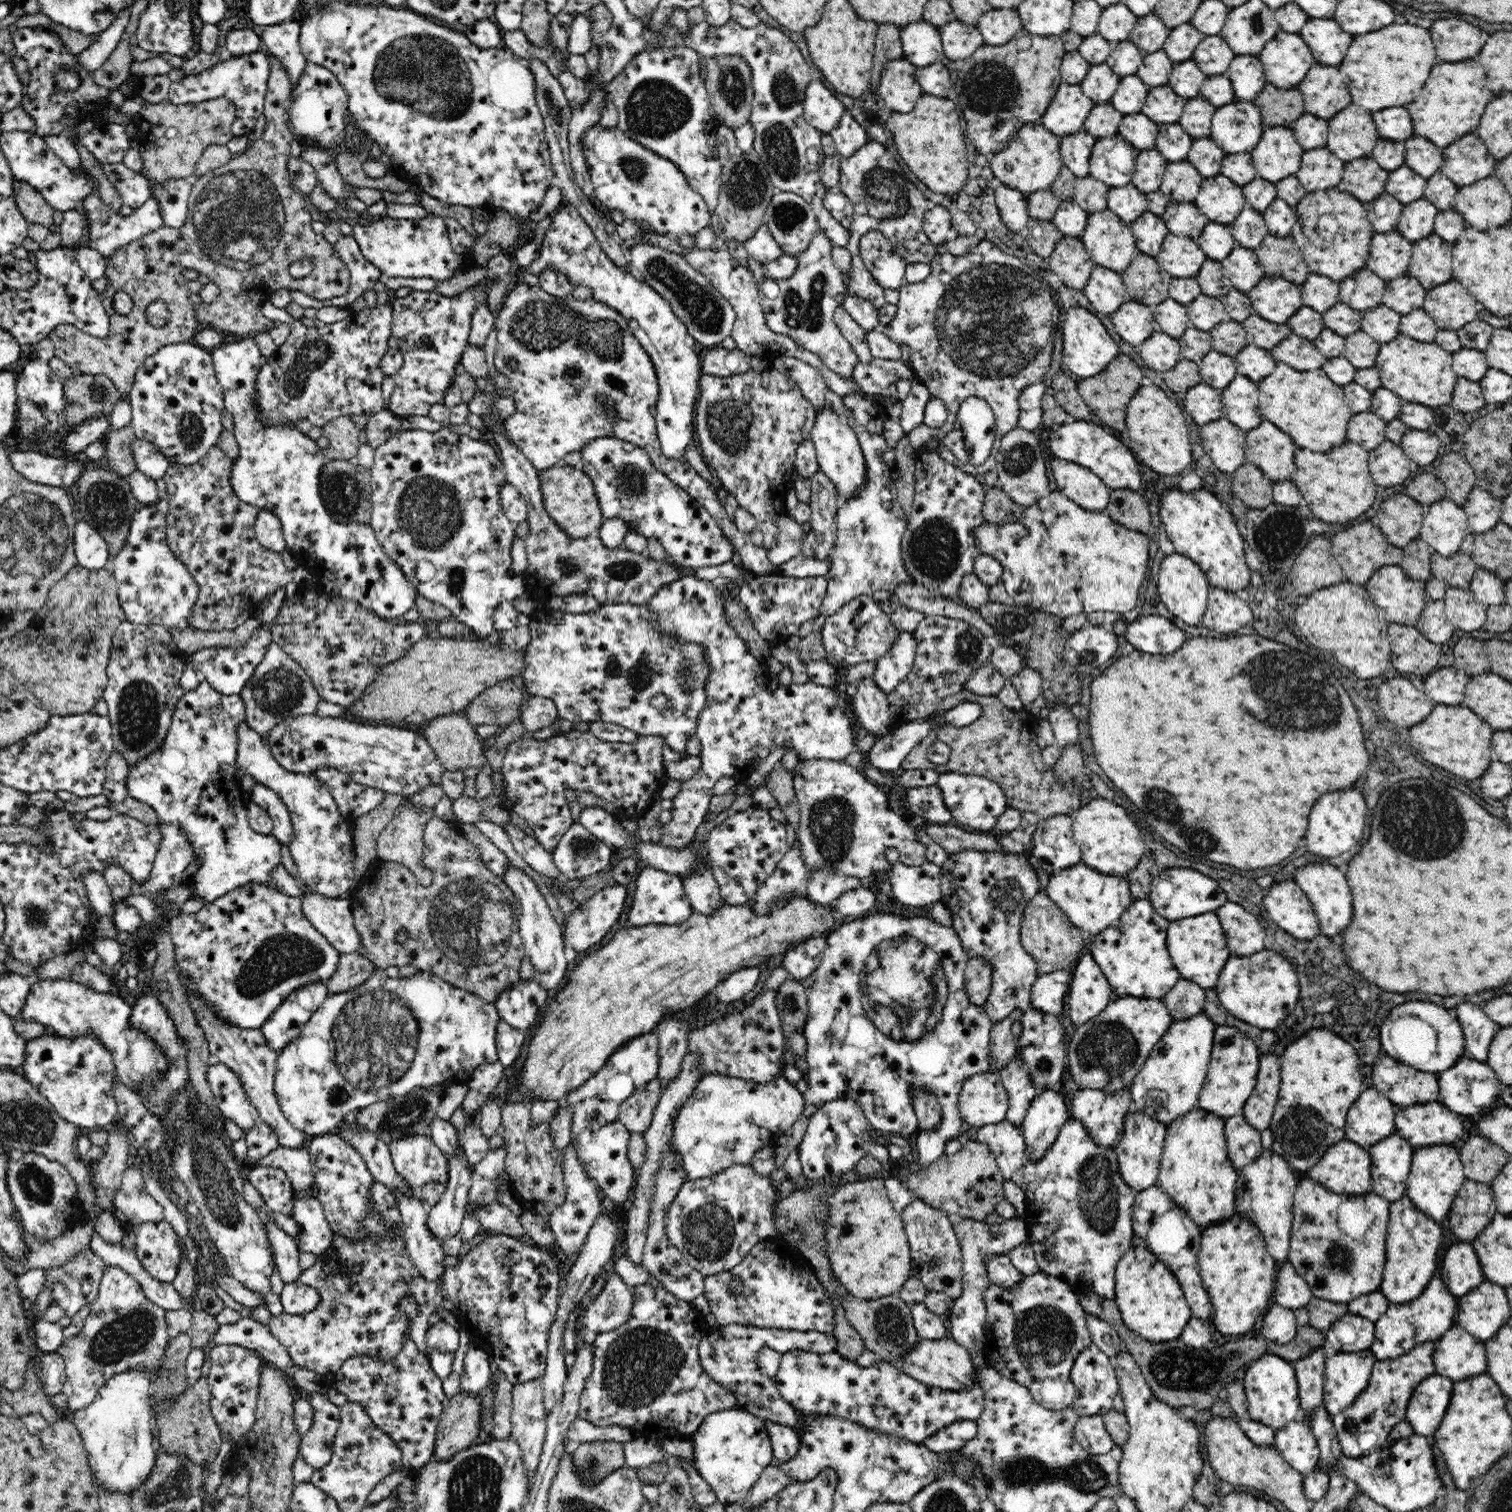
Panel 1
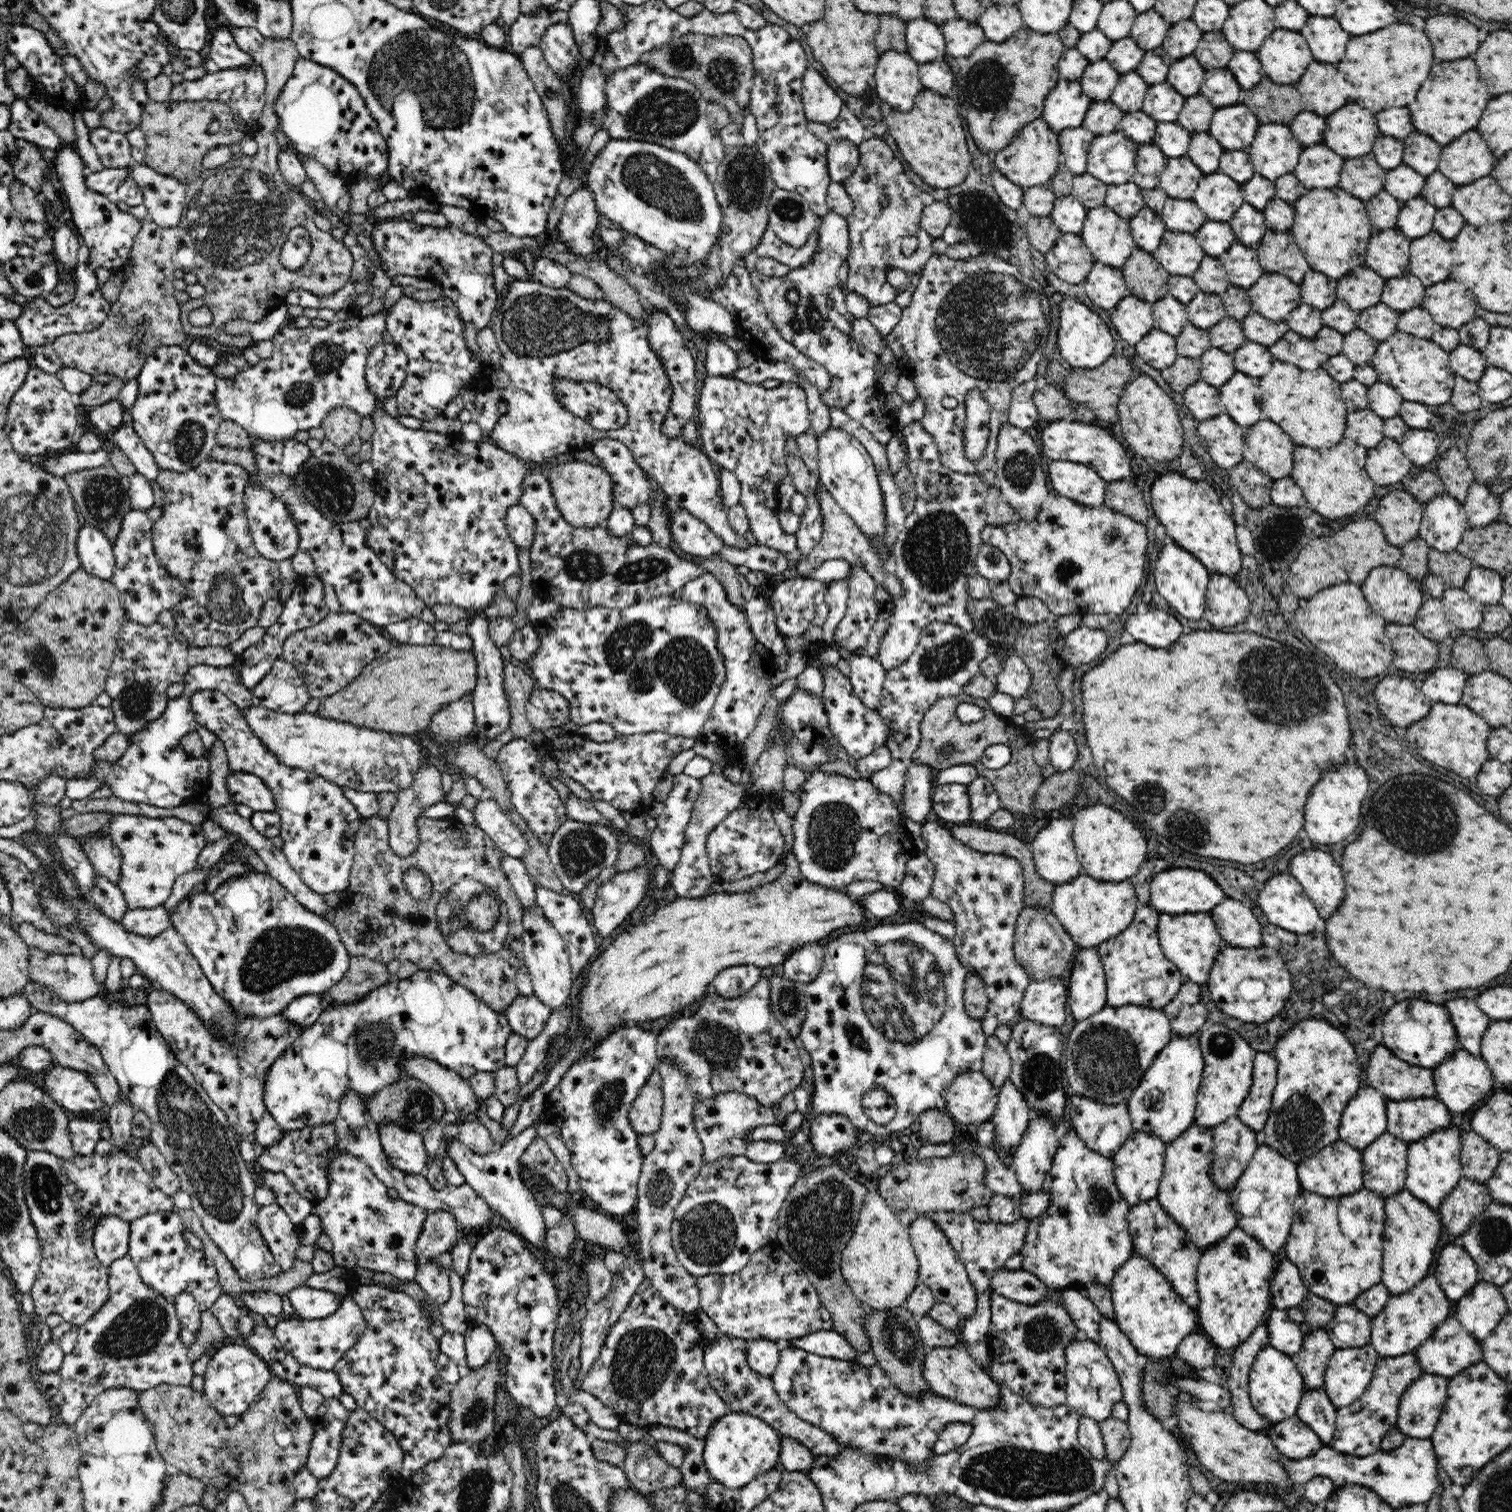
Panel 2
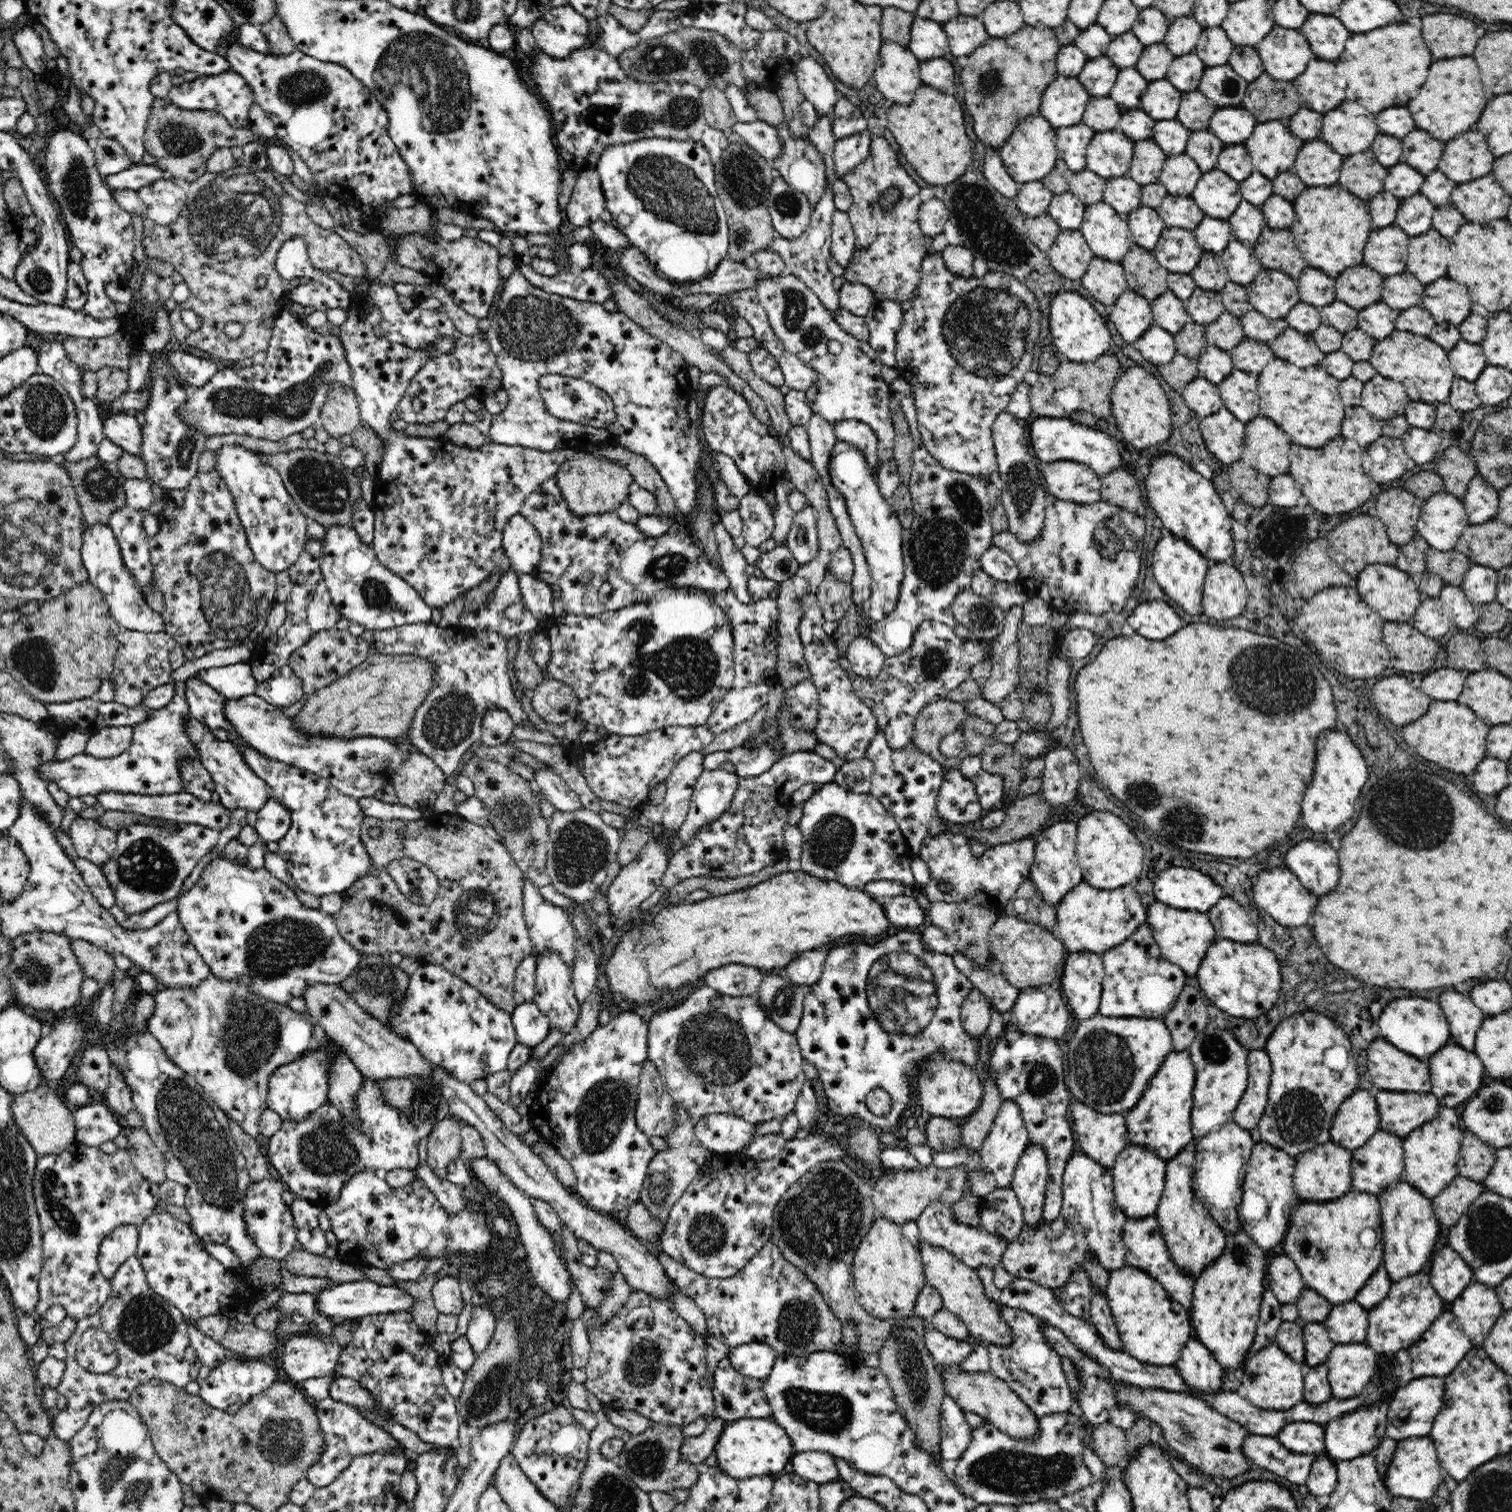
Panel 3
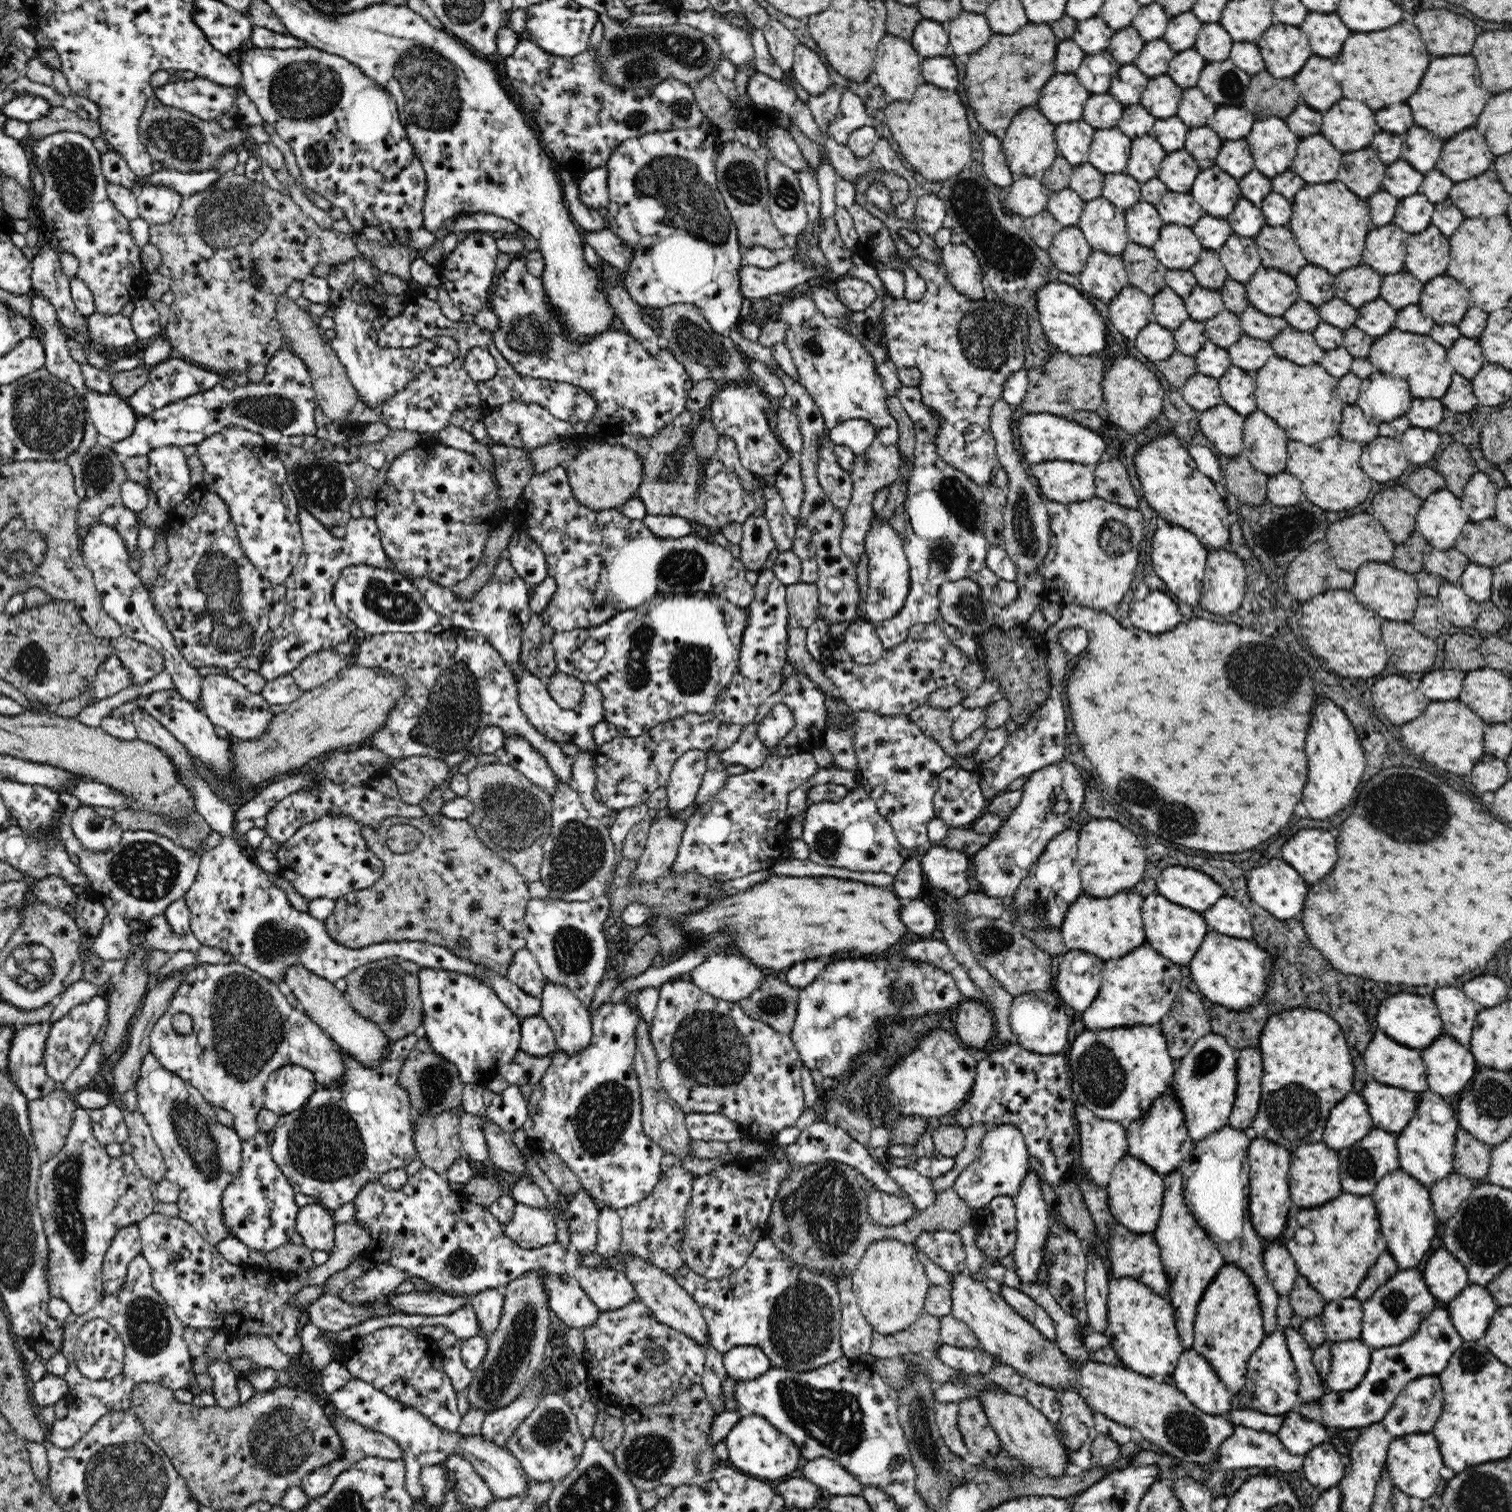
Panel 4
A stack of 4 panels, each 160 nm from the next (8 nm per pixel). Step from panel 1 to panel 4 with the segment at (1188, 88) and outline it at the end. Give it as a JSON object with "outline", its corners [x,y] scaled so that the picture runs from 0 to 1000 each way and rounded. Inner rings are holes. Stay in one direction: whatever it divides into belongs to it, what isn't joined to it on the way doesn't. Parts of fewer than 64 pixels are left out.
{"outline":[[[790,32],[780,34],[774,40],[772,50],[783,60],[790,58],[798,42]]]}

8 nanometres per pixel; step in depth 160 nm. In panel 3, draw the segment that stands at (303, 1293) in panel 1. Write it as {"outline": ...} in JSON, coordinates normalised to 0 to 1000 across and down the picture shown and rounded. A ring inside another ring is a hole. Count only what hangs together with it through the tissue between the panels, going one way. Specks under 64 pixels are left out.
{"outline":[[[245,847],[235,847],[232,849],[221,849],[221,851],[211,854],[208,856],[208,865],[211,870],[215,872],[224,871],[226,873],[229,872],[239,872],[239,870],[243,870],[248,868],[259,868],[264,867],[271,867],[273,864],[273,859],[269,854],[262,851],[251,851]]]}

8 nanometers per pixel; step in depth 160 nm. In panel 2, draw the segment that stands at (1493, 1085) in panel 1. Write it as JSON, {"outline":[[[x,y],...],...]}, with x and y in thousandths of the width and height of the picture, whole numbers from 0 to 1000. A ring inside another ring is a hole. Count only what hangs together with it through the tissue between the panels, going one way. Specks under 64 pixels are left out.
{"outline":[[[964,693],[956,703],[948,707],[948,714],[949,714],[950,726],[961,735],[976,733],[978,729],[983,728],[990,718],[986,708],[981,700],[976,699],[967,693]]]}

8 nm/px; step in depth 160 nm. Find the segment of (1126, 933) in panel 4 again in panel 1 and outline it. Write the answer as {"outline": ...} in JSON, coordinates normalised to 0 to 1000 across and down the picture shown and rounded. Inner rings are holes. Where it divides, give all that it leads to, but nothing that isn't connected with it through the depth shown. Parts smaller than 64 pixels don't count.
{"outline":[[[714,569],[710,573],[695,577],[691,589],[705,604],[710,612],[725,619],[726,616],[729,616],[730,614],[737,611],[750,595],[746,585],[746,580],[734,579],[726,577]]]}

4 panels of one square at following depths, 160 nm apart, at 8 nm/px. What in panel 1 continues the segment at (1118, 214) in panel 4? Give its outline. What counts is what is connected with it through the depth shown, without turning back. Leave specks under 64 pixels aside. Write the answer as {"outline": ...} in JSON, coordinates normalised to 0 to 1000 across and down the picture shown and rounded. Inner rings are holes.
{"outline":[[[733,138],[720,143],[719,149],[716,153],[715,159],[725,175],[733,177],[733,179],[741,181],[745,179],[745,177],[753,167],[749,154],[748,153],[748,148],[743,147]]]}

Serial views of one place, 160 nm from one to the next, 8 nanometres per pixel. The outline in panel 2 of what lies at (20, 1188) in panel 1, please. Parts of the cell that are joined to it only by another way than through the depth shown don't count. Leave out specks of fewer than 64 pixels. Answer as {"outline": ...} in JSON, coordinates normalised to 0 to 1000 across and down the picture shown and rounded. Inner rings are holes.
{"outline":[[[75,759],[69,765],[63,763],[54,765],[50,763],[48,767],[42,767],[30,761],[18,761],[15,772],[15,787],[17,797],[21,810],[24,812],[27,822],[28,833],[24,847],[21,852],[22,859],[23,868],[26,872],[26,888],[28,890],[33,886],[34,878],[29,873],[35,868],[38,868],[42,874],[48,877],[52,877],[58,874],[71,861],[71,843],[69,837],[63,830],[61,819],[63,812],[69,804],[77,804],[83,808],[88,808],[92,805],[103,802],[114,801],[114,792],[106,788],[98,774],[92,768],[86,765],[82,760]]]}

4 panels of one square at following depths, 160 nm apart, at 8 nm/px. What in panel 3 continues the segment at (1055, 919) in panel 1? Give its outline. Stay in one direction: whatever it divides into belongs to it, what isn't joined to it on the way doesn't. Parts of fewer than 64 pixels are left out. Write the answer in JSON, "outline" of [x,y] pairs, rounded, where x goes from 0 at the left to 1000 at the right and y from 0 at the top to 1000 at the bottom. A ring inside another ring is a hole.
{"outline":[[[673,604],[661,606],[654,615],[654,630],[662,636],[665,647],[672,654],[700,651],[706,629],[698,618]]]}

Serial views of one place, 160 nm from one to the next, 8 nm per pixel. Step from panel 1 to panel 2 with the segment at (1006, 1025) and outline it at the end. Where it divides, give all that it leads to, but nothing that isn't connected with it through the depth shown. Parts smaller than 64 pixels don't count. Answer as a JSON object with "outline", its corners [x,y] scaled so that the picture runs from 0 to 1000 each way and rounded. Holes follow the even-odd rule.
{"outline":[[[658,684],[653,685],[651,695],[650,697],[649,709],[655,714],[657,720],[661,720],[669,711],[669,700],[665,691]]]}

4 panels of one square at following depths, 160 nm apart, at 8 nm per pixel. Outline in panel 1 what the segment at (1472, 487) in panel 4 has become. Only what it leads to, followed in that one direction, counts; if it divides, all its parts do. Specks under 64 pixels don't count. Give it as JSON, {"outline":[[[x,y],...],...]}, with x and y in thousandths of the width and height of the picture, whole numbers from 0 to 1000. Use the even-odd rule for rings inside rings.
{"outline":[[[978,320],[974,323],[971,331],[967,334],[972,353],[987,351],[993,345],[993,329],[988,329]]]}

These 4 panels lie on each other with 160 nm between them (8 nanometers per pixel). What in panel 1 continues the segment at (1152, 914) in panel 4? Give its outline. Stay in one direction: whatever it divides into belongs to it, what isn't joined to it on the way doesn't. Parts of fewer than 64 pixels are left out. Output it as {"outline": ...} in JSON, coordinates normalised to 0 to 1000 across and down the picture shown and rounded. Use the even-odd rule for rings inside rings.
{"outline":[[[804,603],[774,609],[771,620],[772,628],[780,646],[797,654],[803,654],[814,630]]]}

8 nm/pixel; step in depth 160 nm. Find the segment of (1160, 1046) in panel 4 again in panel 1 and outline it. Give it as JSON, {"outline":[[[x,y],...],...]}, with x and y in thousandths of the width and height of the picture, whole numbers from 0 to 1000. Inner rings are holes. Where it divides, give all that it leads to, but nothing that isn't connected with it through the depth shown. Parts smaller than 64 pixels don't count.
{"outline":[[[737,659],[726,672],[712,679],[710,685],[706,688],[706,700],[709,713],[714,720],[728,720],[738,722],[745,720],[775,677],[775,671],[769,661]]]}

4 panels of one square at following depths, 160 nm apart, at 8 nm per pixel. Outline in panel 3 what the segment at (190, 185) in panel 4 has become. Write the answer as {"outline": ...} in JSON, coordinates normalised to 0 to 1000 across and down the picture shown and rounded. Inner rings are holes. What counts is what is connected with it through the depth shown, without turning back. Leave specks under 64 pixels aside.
{"outline":[[[88,108],[83,112],[81,112],[81,114],[77,114],[75,115],[70,115],[67,116],[69,118],[69,122],[73,124],[73,127],[76,126],[91,126],[102,118],[104,118],[111,118],[112,116],[108,114],[102,109],[96,109],[95,108]]]}

